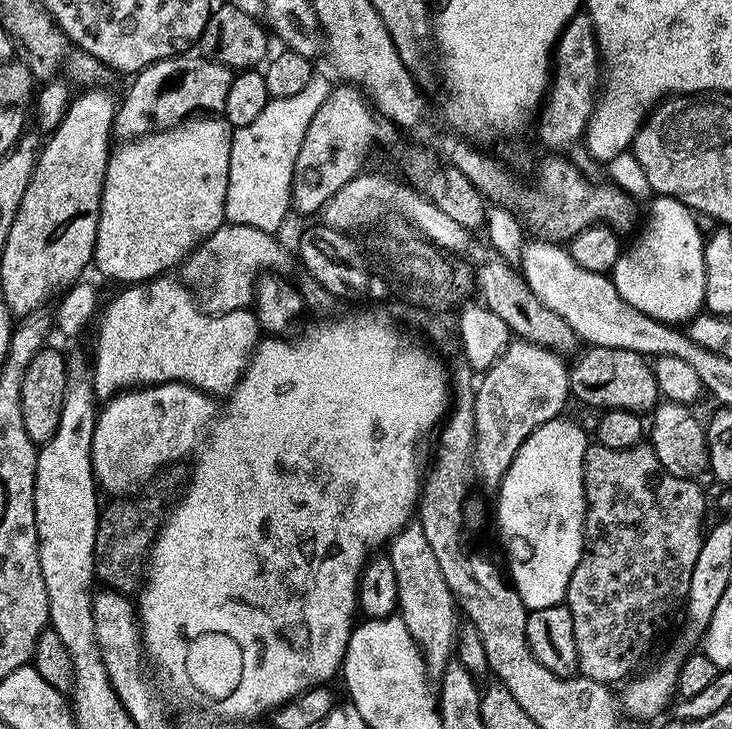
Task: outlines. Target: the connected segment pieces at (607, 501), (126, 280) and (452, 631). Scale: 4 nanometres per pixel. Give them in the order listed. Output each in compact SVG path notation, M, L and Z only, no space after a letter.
M641 442L635 448L626 450L610 450L606 446L589 443L584 455L584 549L580 555L578 566L574 566L574 574L570 574L566 603L570 610L570 618L574 618L574 642L578 646L579 675L590 678L594 682L602 682L609 686L616 686L625 678L633 675L632 667L648 652L648 647L656 640L656 635L664 628L664 623L672 616L672 611L685 603L687 592L690 590L690 576L694 571L694 564L698 559L698 552L702 549L706 533L704 526L704 492L699 488L696 480L678 478L670 474L658 462L654 450L647 443Z
M218 116L189 119L174 128L127 141L111 153L100 196L93 267L121 284L143 283L169 271L225 223L226 186L234 129Z
M409 522L397 536L393 536L386 555L394 566L394 578L398 578L398 615L420 648L429 677L439 678L454 656L458 635L456 599L446 586L446 578L442 578L438 558L434 558L434 550L430 550L430 542L426 542L426 534L422 534L419 523Z

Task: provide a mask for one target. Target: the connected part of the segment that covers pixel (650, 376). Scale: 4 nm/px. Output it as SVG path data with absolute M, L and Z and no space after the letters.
M588 346L583 350L585 352L581 351L568 369L568 386L575 399L577 396L595 410L617 408L641 414L651 413L661 403L662 393L653 365L640 352L622 350L618 346Z

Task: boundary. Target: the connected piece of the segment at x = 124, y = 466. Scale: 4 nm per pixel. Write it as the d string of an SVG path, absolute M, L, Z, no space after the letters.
M149 384L117 392L99 409L96 418L96 429L92 438L92 473L96 476L97 485L103 491L105 488L110 494L109 497L120 498L147 485L157 473L172 466L168 464L182 459L183 456L191 457L205 439L210 425L217 419L216 404L217 401L208 393L199 392L189 384Z

